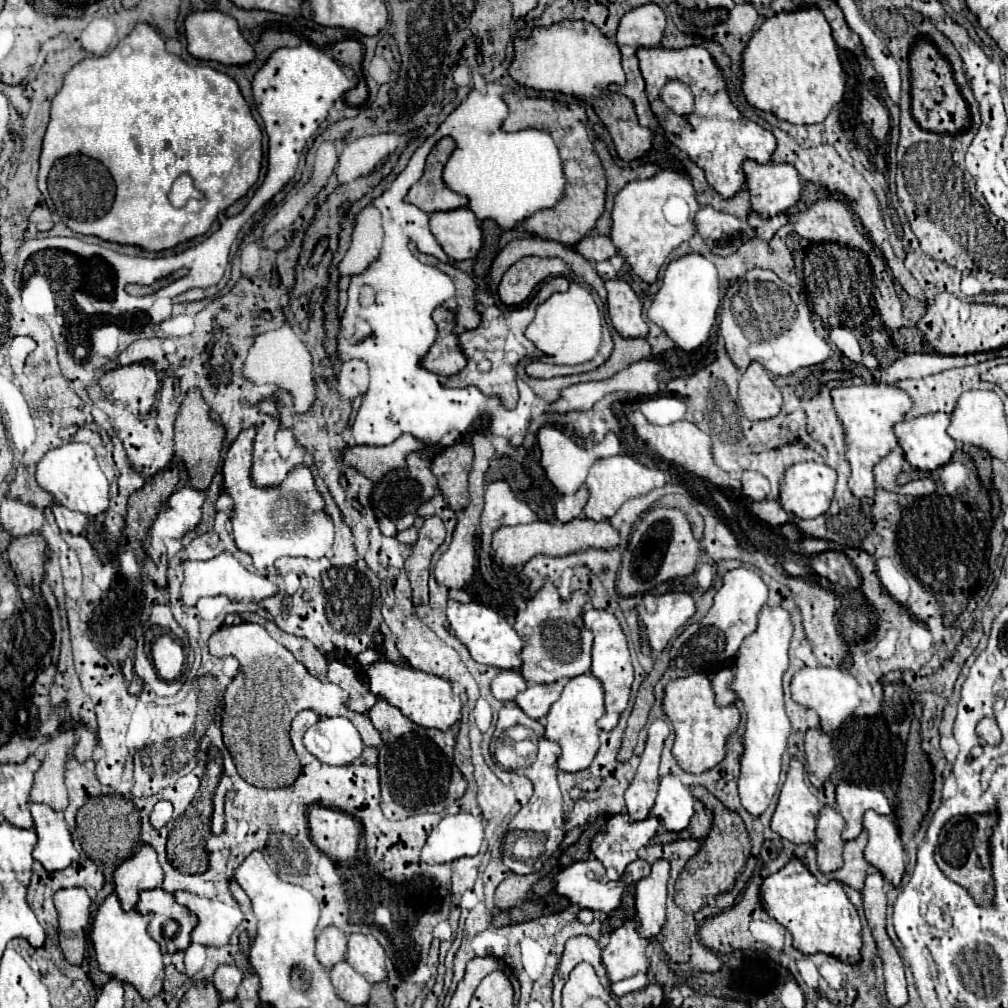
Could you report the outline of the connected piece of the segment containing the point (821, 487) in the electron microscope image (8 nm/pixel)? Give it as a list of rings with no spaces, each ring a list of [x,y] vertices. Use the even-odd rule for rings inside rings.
[[[817,462],[793,464],[783,472],[779,486],[779,504],[783,506],[785,512],[791,512],[799,518],[817,518],[819,514],[827,512],[833,500],[835,482],[837,482],[837,474],[827,464],[817,464]]]

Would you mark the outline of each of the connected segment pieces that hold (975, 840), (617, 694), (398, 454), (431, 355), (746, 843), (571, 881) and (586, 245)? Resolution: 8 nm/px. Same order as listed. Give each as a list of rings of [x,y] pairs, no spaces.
[[[975,814],[975,816],[953,816],[941,830],[939,842],[935,848],[935,862],[941,868],[941,872],[955,880],[957,884],[965,886],[971,896],[983,904],[989,906],[993,892],[987,892],[993,886],[991,878],[991,852],[989,852],[989,836],[993,832],[995,816],[989,814]]]
[[[587,610],[583,614],[583,624],[587,630],[593,632],[595,640],[593,640],[593,650],[591,650],[591,674],[603,684],[603,692],[605,692],[605,716],[601,716],[601,720],[597,722],[597,726],[601,730],[613,730],[619,722],[621,712],[627,708],[629,702],[629,692],[631,692],[631,684],[633,684],[633,666],[631,666],[631,656],[629,656],[629,648],[627,648],[627,640],[625,634],[617,622],[617,618],[611,612],[605,610]]]
[[[401,434],[393,444],[387,446],[351,446],[343,450],[343,462],[355,468],[365,478],[377,482],[383,474],[405,468],[405,458],[411,452],[421,450],[425,444],[411,434]]]
[[[439,306],[439,308],[435,308],[435,314],[431,314],[431,316],[435,318],[439,332],[437,332],[437,338],[435,338],[431,350],[423,356],[421,366],[439,376],[453,376],[459,370],[463,370],[467,364],[467,358],[461,352],[457,336],[453,332],[455,314],[447,308]]]
[[[693,786],[691,788],[693,796],[701,800],[711,812],[713,812],[713,828],[707,834],[707,838],[701,844],[701,850],[685,864],[683,872],[679,874],[675,882],[675,902],[683,912],[697,912],[705,898],[715,898],[717,894],[729,890],[735,884],[735,878],[743,872],[747,854],[751,852],[751,840],[745,830],[745,824],[741,816],[729,808],[725,808],[707,788],[703,786]]]
[[[595,858],[573,862],[555,876],[555,892],[567,896],[573,904],[587,910],[613,912],[625,890],[623,880],[603,882],[603,864]]]
[[[595,232],[587,234],[579,244],[573,246],[575,252],[579,252],[587,262],[599,262],[599,260],[609,260],[617,254],[617,248],[613,246],[609,236],[599,236]]]

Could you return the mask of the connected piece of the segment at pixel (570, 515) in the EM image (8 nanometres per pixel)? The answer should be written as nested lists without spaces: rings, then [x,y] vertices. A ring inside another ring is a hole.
[[[581,486],[575,494],[571,496],[561,496],[557,506],[555,506],[555,516],[561,520],[561,522],[571,522],[573,518],[581,516],[585,504],[589,500],[589,490],[585,486]]]

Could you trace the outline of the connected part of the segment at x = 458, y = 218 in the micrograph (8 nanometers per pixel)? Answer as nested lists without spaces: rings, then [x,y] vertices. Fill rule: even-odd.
[[[469,208],[447,212],[433,212],[429,216],[429,230],[451,260],[475,258],[483,240],[475,214]]]

